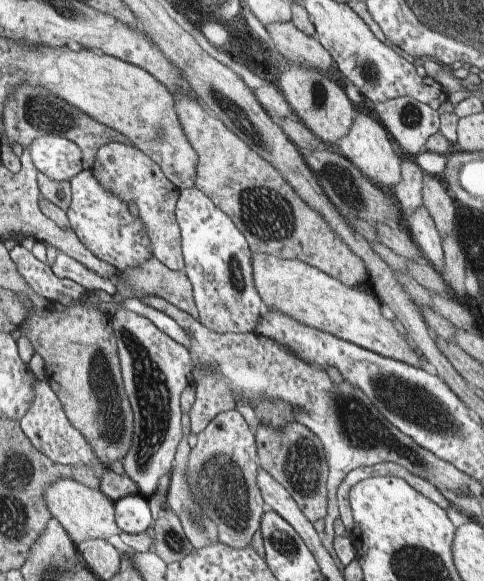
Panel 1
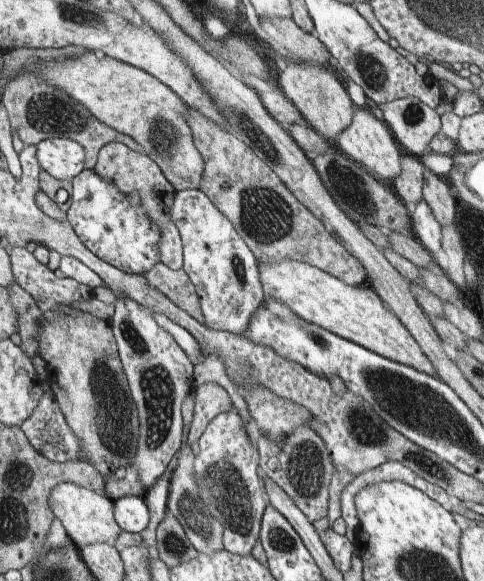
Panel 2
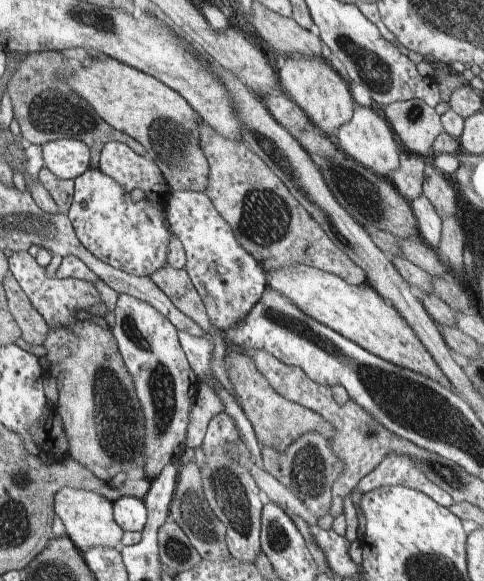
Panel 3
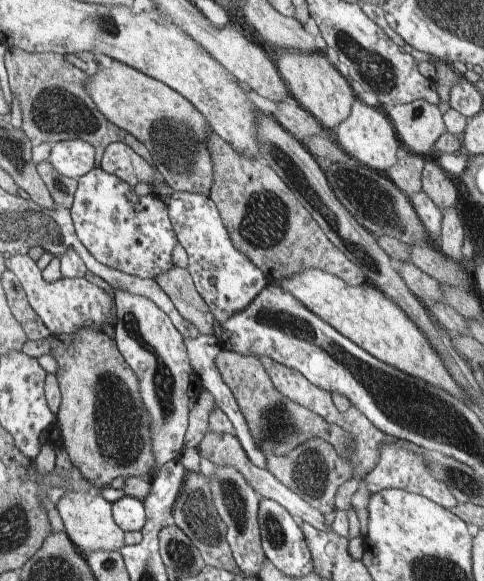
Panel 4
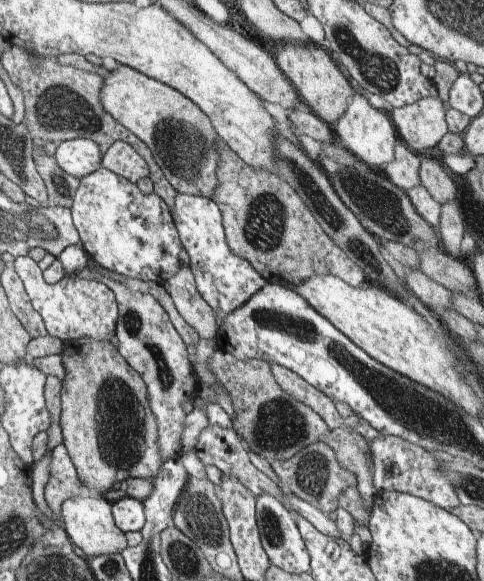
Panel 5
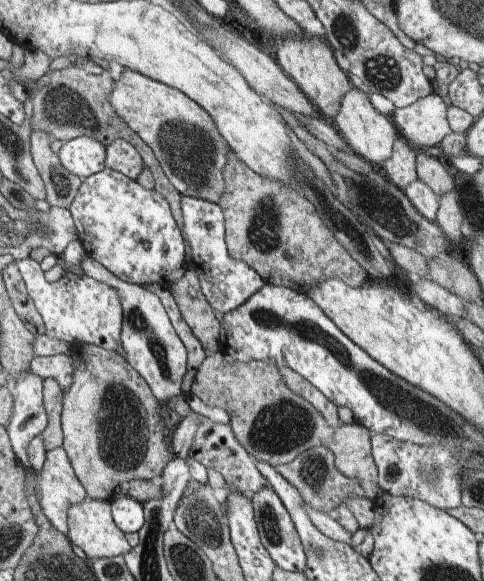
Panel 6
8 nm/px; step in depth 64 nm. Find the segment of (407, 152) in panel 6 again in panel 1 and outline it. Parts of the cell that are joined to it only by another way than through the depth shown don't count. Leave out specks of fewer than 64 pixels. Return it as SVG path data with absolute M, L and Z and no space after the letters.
M402 161L401 179L392 188L392 194L398 200L399 206L407 218L410 218L411 214L423 205L423 178L424 172L417 162Z

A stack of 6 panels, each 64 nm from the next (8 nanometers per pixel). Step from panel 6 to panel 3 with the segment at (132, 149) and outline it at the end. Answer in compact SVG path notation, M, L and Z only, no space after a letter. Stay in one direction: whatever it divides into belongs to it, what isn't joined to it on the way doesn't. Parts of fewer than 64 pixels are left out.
M110 141L104 145L98 168L104 174L115 178L129 193L134 188L140 188L145 192L146 199L150 202L161 202L163 207L172 192L158 165L152 159L136 154L135 150L120 141Z

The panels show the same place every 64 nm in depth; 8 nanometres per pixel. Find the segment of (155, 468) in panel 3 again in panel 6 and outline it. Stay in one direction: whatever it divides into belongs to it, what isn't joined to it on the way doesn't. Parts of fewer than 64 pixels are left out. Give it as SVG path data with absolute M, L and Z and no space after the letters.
M85 254L79 263L84 275L93 279L108 283L113 286L121 296L123 308L123 329L121 332L121 346L126 352L128 362L136 372L148 383L154 396L162 406L160 413L165 418L165 425L171 434L171 438L182 417L170 410L167 400L184 394L182 391L182 378L188 370L186 363L186 348L172 326L167 310L156 294L140 285L124 282L114 276L103 264Z

